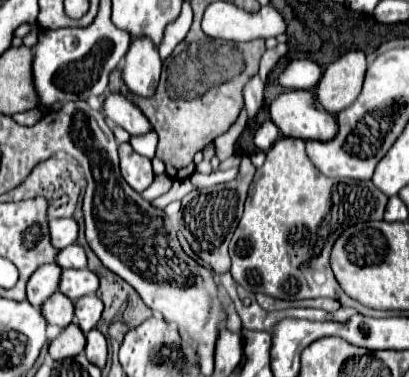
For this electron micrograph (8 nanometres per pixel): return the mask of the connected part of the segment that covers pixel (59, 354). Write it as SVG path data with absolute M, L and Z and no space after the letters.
M69 324L51 344L49 344L49 356L53 360L63 360L71 358L75 354L83 352L83 346L87 344L85 334L79 330L79 326Z

